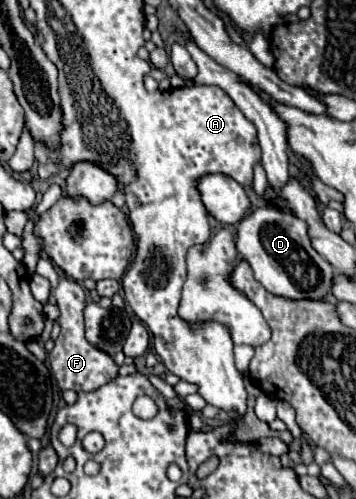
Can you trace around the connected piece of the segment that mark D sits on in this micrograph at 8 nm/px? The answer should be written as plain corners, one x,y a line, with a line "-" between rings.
258,208
238,224
236,246
244,260
252,266
254,278
274,296
288,300
324,300
332,290
334,268
314,248
310,250
308,226
292,212
280,208

